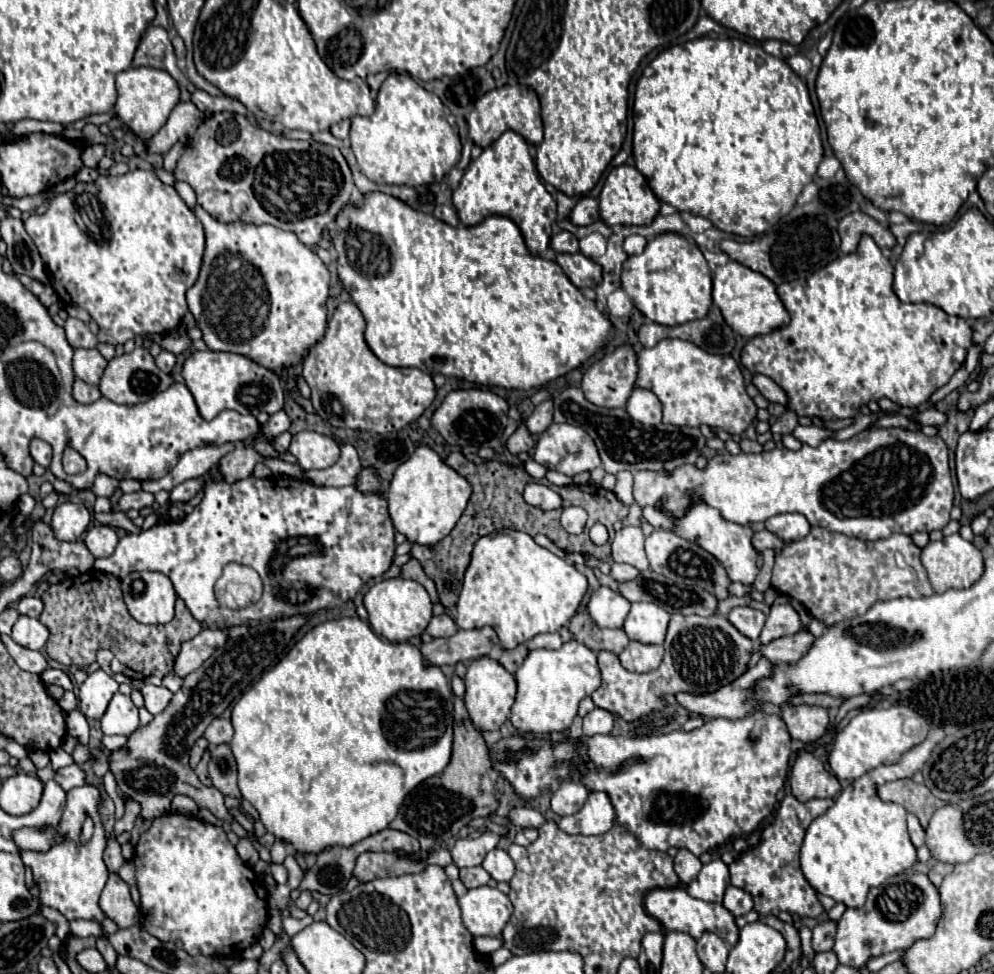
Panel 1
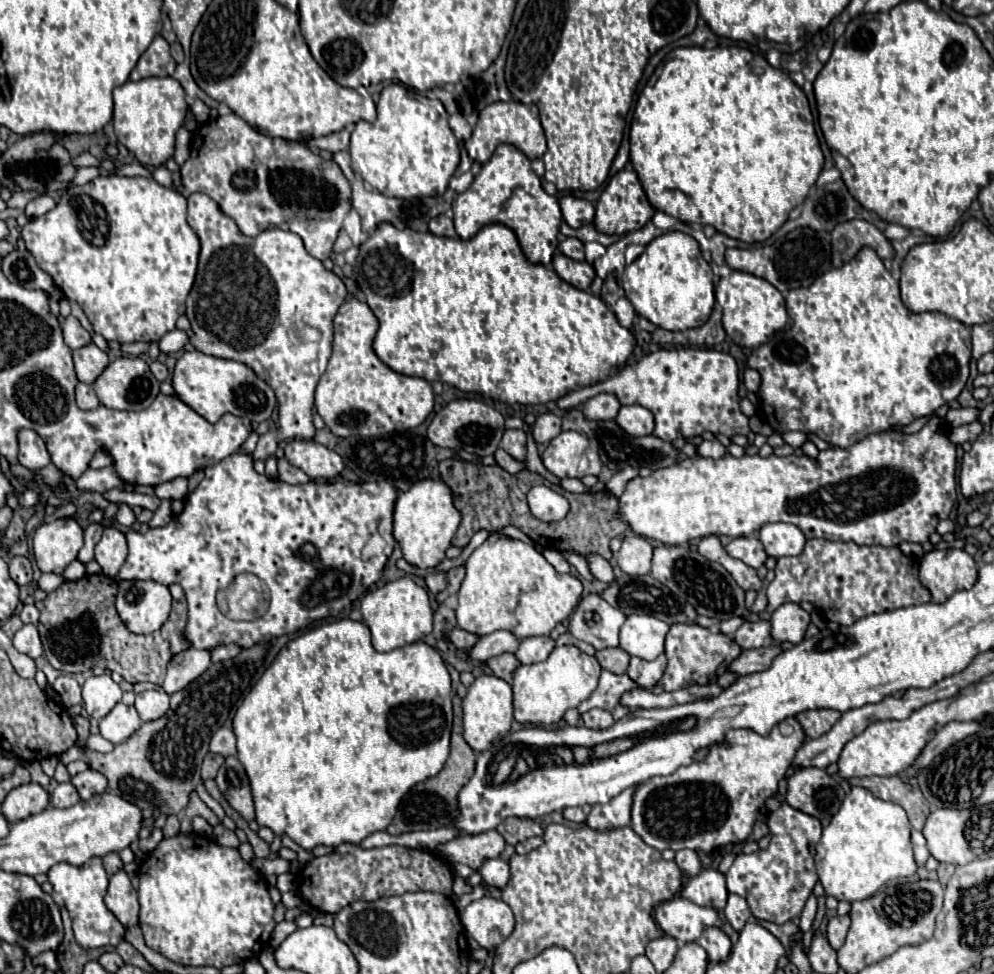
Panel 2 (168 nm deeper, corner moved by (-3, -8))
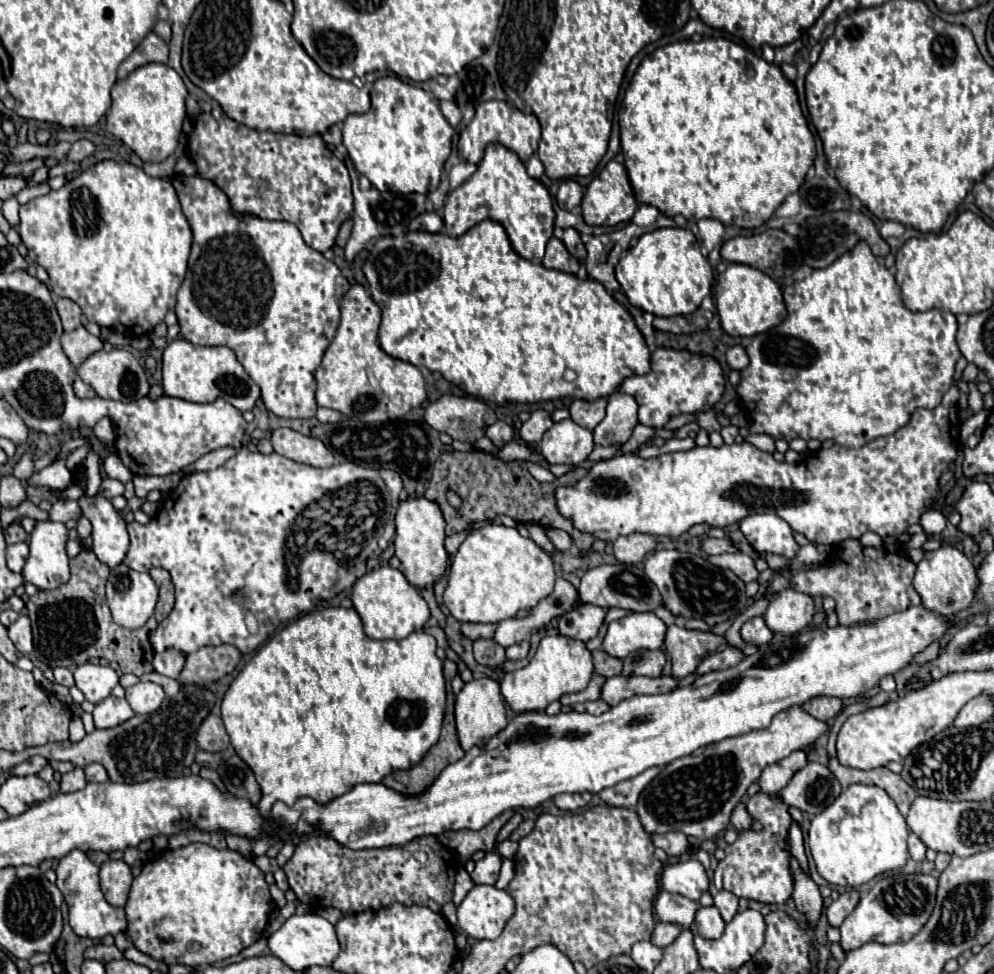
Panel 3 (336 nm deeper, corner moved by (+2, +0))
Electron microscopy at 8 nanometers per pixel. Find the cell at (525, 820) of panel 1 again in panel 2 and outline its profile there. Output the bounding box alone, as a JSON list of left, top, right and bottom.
[512,818,544,842]

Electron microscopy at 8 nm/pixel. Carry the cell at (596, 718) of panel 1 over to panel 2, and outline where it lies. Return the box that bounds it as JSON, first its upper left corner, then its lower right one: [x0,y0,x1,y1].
[582,708,614,730]

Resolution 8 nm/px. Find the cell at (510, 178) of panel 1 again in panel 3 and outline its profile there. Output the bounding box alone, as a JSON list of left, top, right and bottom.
[443,144,555,260]

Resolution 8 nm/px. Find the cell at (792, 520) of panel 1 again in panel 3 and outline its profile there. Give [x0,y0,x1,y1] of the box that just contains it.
[739,514,799,558]

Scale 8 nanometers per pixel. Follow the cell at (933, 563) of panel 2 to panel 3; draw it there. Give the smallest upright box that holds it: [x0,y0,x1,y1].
[913,546,977,610]

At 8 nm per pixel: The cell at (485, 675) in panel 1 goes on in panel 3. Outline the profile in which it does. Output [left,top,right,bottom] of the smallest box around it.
[455,678,507,750]

